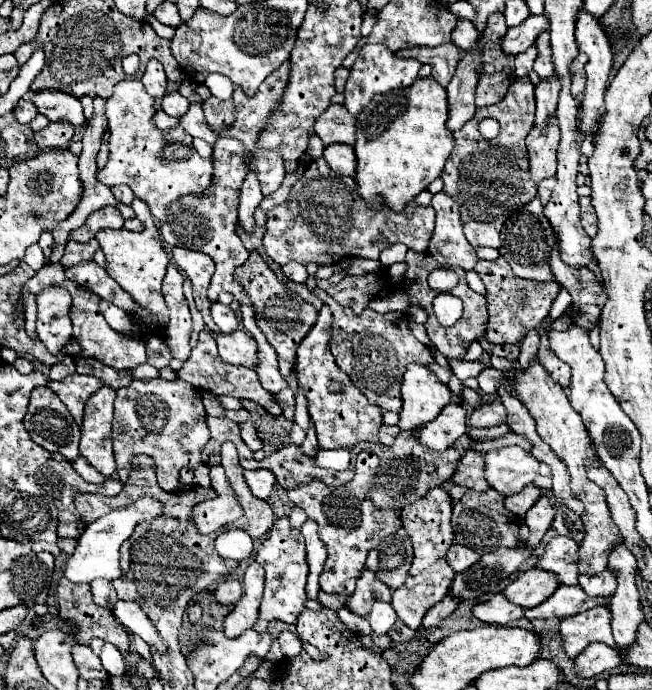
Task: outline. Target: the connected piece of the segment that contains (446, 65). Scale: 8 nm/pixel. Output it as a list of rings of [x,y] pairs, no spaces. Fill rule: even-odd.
[[[453,42],[445,44],[445,46],[435,46],[435,48],[413,48],[413,50],[403,50],[397,52],[397,56],[403,58],[415,58],[421,64],[431,64],[433,66],[433,78],[447,88],[447,84],[451,82],[455,68],[457,68],[457,46]]]

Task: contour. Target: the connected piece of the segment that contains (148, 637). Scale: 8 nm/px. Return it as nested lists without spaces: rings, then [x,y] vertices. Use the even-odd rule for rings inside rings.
[[[119,600],[119,602],[113,606],[113,614],[115,614],[115,618],[117,618],[127,630],[131,630],[133,634],[141,636],[151,648],[155,648],[157,654],[165,654],[165,650],[167,650],[165,642],[159,638],[155,626],[151,624],[151,620],[147,618],[147,614],[141,610],[139,604]]]

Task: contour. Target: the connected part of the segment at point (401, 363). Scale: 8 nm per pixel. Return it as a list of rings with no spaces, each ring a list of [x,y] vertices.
[[[314,288],[312,292],[323,304],[329,306],[333,314],[331,322],[331,338],[329,338],[329,350],[335,356],[335,362],[341,370],[345,370],[351,378],[351,382],[363,390],[363,394],[369,398],[369,402],[377,404],[383,412],[399,412],[401,410],[401,378],[405,374],[405,368],[409,364],[425,364],[437,376],[438,380],[448,384],[452,375],[451,368],[439,366],[429,352],[425,344],[415,340],[411,330],[407,328],[407,316],[405,314],[377,314],[369,308],[361,316],[353,316],[351,310],[345,310],[345,306],[337,304],[324,290]]]

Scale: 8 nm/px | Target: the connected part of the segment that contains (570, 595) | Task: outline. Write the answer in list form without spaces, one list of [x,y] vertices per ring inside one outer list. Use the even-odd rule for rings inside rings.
[[[573,584],[573,586],[559,586],[549,600],[545,600],[543,604],[539,604],[537,608],[527,608],[525,610],[525,618],[527,620],[535,620],[535,618],[567,618],[567,616],[575,616],[581,614],[589,608],[595,606],[607,606],[609,598],[589,598],[587,594],[583,594],[581,586]]]

